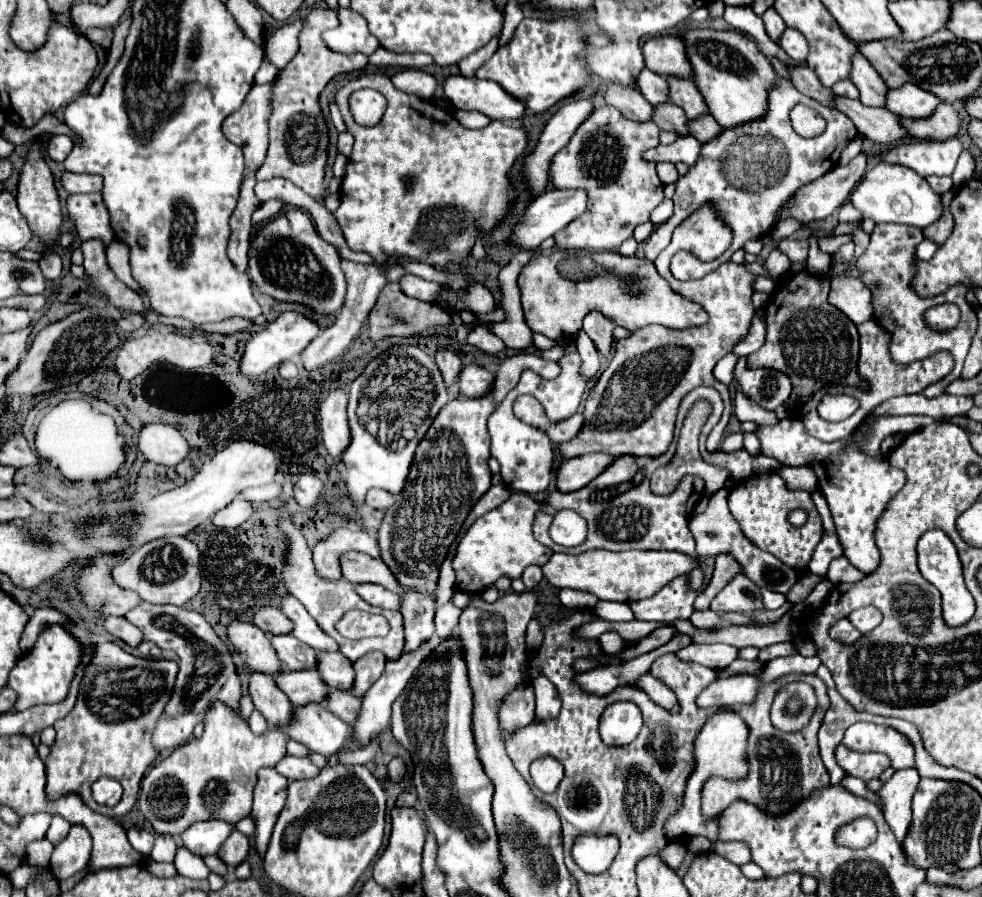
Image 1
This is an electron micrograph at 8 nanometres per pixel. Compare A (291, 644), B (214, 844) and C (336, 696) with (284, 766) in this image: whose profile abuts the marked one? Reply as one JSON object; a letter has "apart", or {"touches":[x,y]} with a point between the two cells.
{"A":"apart","B":"apart","C":"apart"}

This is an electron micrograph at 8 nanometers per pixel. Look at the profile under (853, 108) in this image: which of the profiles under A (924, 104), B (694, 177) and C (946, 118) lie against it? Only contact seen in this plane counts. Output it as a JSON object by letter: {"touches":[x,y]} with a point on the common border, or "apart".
{"A":{"touches":[891,111]},"B":{"touches":[846,116]},"C":{"touches":[902,125]}}

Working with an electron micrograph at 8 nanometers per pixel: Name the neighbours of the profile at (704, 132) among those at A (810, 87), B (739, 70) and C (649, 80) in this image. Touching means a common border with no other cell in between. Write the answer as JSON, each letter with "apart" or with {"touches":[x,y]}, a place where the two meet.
{"A":"apart","B":{"touches":[715,120]},"C":"apart"}

